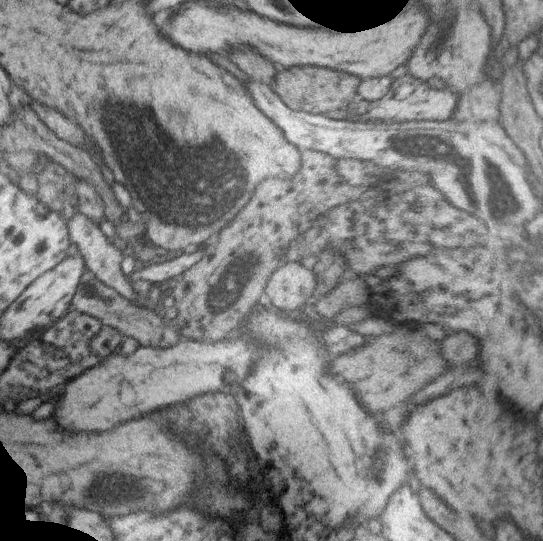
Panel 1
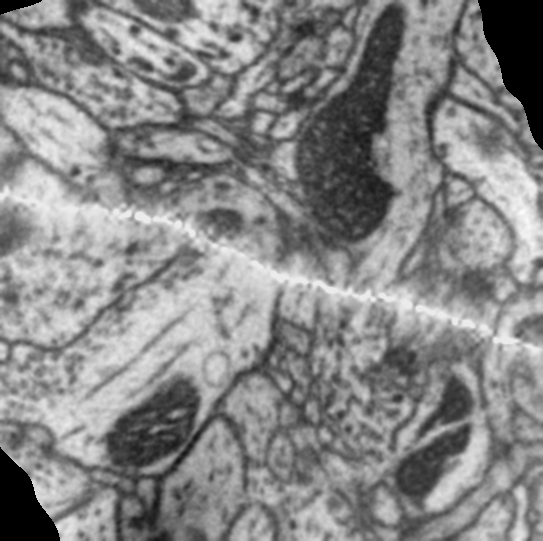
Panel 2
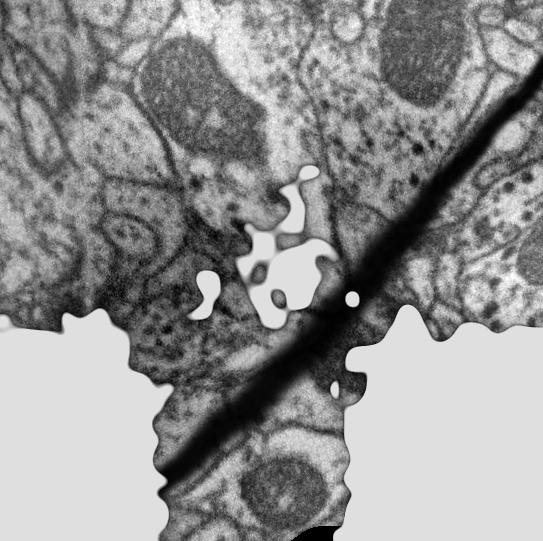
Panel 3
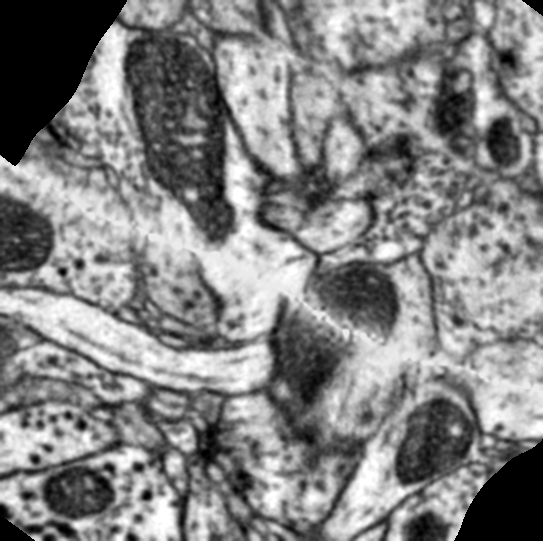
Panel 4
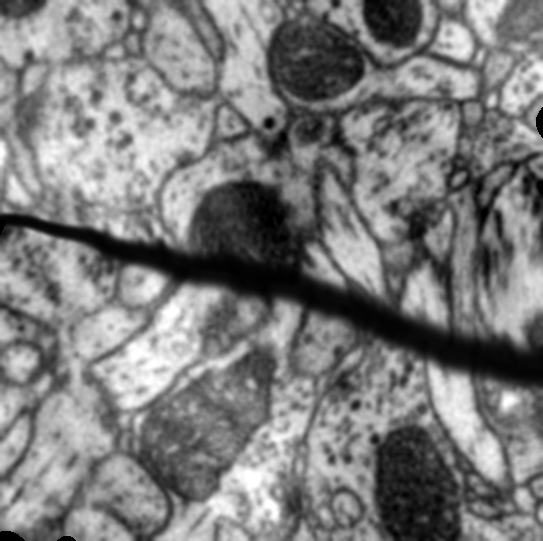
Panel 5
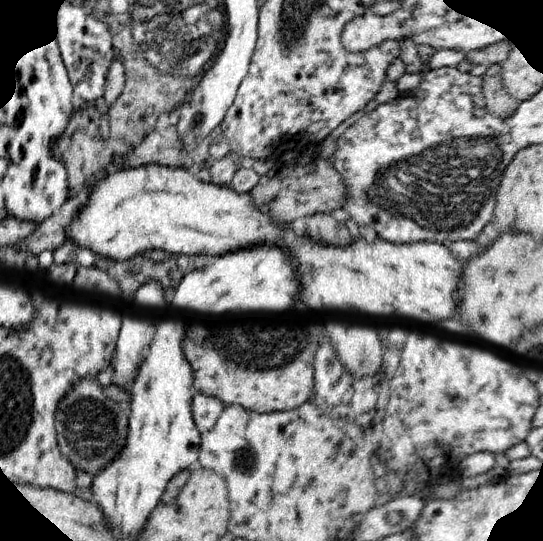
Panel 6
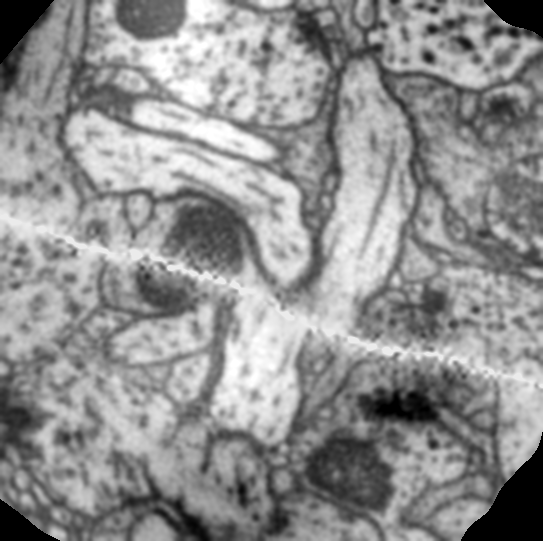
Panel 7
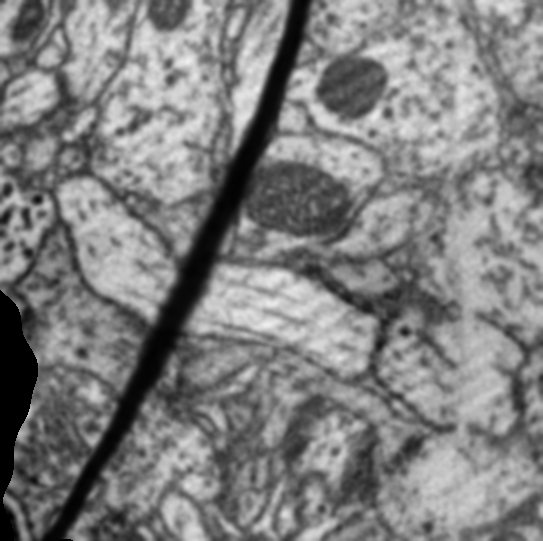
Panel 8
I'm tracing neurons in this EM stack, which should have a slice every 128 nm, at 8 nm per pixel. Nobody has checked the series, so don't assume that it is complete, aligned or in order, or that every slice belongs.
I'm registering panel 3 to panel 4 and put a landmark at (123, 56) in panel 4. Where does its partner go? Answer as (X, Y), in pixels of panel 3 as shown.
(194, 25)

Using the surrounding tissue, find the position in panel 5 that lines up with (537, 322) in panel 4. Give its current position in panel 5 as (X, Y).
(131, 68)

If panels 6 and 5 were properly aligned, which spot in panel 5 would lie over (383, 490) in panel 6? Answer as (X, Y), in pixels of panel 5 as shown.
(32, 189)

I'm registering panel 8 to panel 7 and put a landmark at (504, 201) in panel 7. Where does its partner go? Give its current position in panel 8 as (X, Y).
(73, 389)

